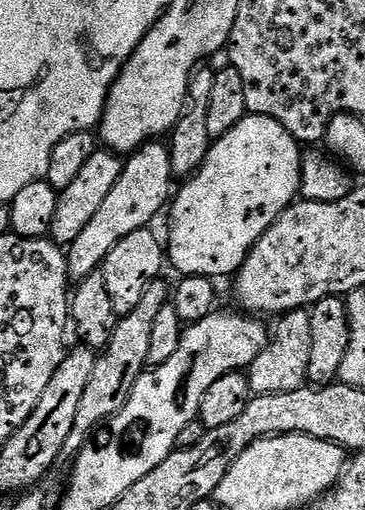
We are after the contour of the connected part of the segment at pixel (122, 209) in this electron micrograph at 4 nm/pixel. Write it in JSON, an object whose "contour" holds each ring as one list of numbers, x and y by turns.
{"contour":[[164,142,144,143,138,151,132,152,125,159,125,168,119,182,111,188,111,193,103,200,103,206,96,211,93,220,83,228,83,233,79,233,77,240,69,244,67,258,70,276,77,281,87,277,92,271,100,268,107,253,111,253,111,249,115,249,115,245,123,241,123,237,146,230,150,226,149,222,160,213,161,206,162,211,166,206,171,188,174,186,173,182,175,183,175,176,171,169,169,148]]}

